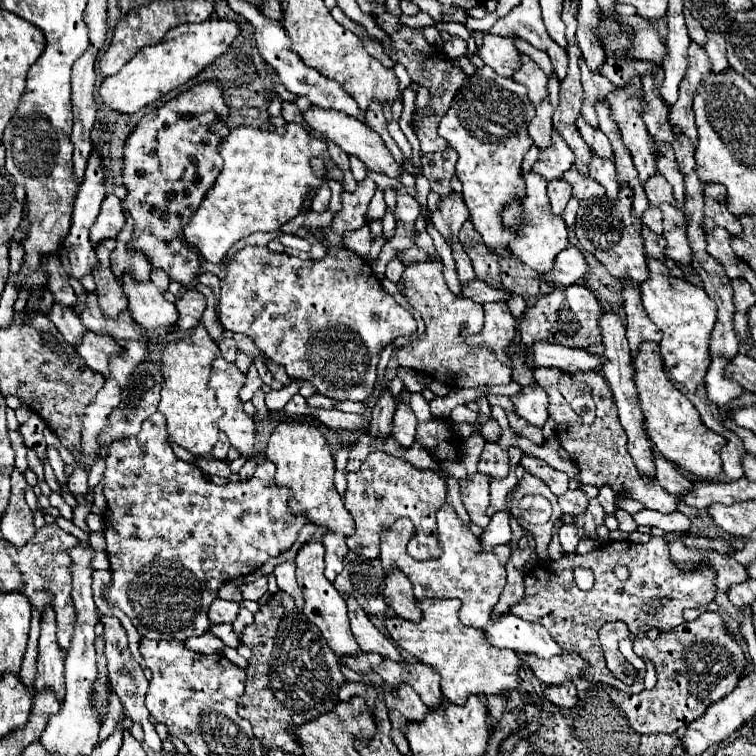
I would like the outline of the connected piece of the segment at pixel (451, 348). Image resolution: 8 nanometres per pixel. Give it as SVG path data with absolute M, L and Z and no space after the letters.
M441 261L409 265L403 273L403 281L397 287L407 297L409 305L425 315L427 327L423 337L407 343L397 351L397 361L401 367L429 373L431 377L455 383L457 387L475 387L479 383L505 385L511 381L511 369L503 365L495 357L495 353L491 353L489 349L473 349L465 343L469 335L475 335L483 329L483 307L479 303L473 303L471 299L457 297L449 291L443 279Z

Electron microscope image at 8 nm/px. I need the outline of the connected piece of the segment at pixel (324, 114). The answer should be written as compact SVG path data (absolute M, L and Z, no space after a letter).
M311 105L311 107L303 113L303 119L305 119L305 123L307 123L311 129L323 133L329 141L333 141L333 143L339 145L343 151L347 151L347 155L359 157L359 159L367 165L367 169L377 171L377 173L385 173L385 175L389 175L389 177L399 177L401 167L395 163L395 159L391 157L389 149L387 149L385 143L381 141L381 137L379 137L373 129L369 129L367 125L363 125L361 121L355 121L355 117L345 115L345 113L341 113L341 111L331 111L331 109L321 109L321 107Z

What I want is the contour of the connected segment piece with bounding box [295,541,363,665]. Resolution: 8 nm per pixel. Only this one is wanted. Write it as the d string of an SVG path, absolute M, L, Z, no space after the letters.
M311 541L311 543L305 543L297 557L295 557L295 565L297 565L297 583L303 591L303 599L305 599L305 617L315 623L327 645L331 647L331 651L335 653L337 657L337 663L339 665L345 665L343 663L343 657L359 657L363 651L359 649L351 629L349 629L349 617L347 617L347 603L343 601L343 597L339 597L339 591L333 587L331 581L327 581L327 577L323 575L323 569L325 569L325 563L323 563L323 545L319 541Z

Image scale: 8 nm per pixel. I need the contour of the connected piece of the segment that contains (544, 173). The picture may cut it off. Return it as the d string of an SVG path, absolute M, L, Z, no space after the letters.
M555 135L551 143L551 149L547 149L547 153L539 153L539 161L533 165L533 171L547 183L563 179L563 173L575 163L575 155L559 135Z

